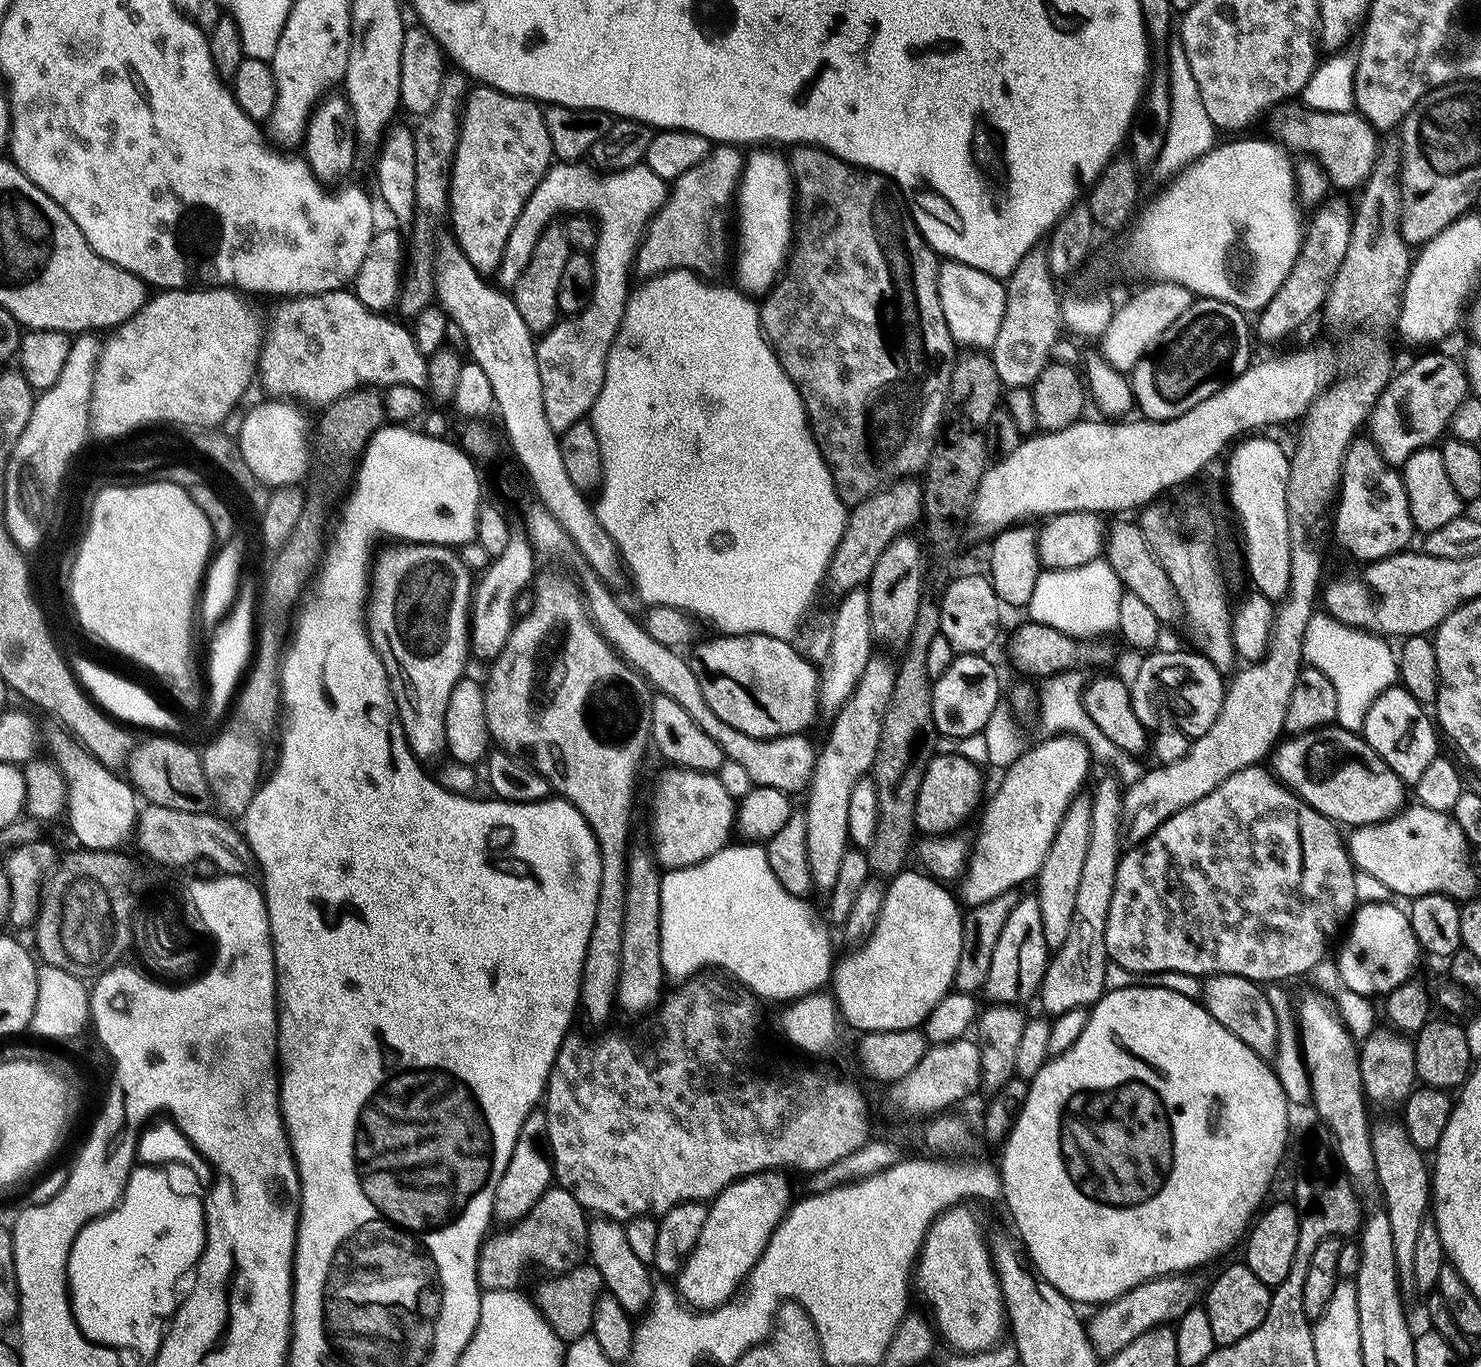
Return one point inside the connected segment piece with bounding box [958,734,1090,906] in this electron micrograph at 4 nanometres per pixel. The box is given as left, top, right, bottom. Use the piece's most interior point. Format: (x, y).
(1019, 822)

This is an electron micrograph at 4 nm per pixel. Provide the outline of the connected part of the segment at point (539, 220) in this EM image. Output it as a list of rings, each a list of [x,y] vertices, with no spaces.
[[[584,162],[553,163],[530,194],[526,206],[522,206],[522,214],[518,214],[518,222],[514,222],[510,238],[506,238],[500,266],[494,273],[501,285],[515,284],[530,258],[534,242],[551,221],[548,219],[558,212],[587,214],[594,218],[597,227],[596,246],[591,253],[594,286],[588,305],[578,315],[568,314],[557,319],[556,325],[543,333],[536,345],[538,378],[542,378],[542,406],[546,406],[546,419],[558,434],[585,419],[596,404],[606,374],[608,352],[628,305],[628,279],[634,276],[636,249],[640,247],[640,239],[652,215],[668,201],[670,191],[669,181],[654,174],[644,162],[605,171],[600,177],[595,174]]]

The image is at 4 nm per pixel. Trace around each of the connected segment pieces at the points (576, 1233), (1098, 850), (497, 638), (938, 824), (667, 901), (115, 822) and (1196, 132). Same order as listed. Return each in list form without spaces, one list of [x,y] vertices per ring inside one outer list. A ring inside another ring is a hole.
[[[549,1187],[547,1192],[540,1195],[538,1202],[527,1210],[529,1212],[513,1228],[497,1236],[489,1235],[480,1245],[476,1277],[480,1280],[481,1289],[489,1292],[519,1289],[520,1279],[531,1264],[545,1268],[545,1273],[559,1274],[585,1263],[589,1221],[584,1220],[585,1208],[565,1188]]]
[[[1107,774],[1090,792],[1090,846],[1086,850],[1086,862],[1082,865],[1082,879],[1078,882],[1078,894],[1074,897],[1074,914],[1070,934],[1066,942],[1051,953],[1044,981],[1040,983],[1038,1001],[1055,1018],[1075,1008],[1088,1008],[1104,995],[1107,966],[1110,963],[1106,950],[1106,914],[1110,910],[1110,894],[1114,892],[1116,867],[1122,855],[1122,821],[1120,798],[1122,785],[1115,775]]]
[[[520,524],[513,525],[509,545],[500,556],[477,579],[473,587],[470,609],[470,648],[473,655],[486,660],[495,659],[512,632],[515,614],[514,606],[518,594],[531,585],[536,574],[534,566],[535,549],[529,542],[527,529]]]
[[[956,752],[933,755],[921,778],[916,802],[915,827],[924,834],[952,834],[972,811],[981,807],[984,792],[984,776],[980,768],[968,756]]]
[[[733,843],[731,846],[724,848],[718,854],[714,854],[710,858],[706,858],[694,866],[690,866],[689,868],[673,868],[665,871],[663,875],[661,875],[660,950],[661,953],[666,954],[668,959],[666,964],[667,975],[669,977],[680,976],[679,978],[691,978],[697,975],[701,970],[723,970],[733,981],[739,982],[745,989],[747,989],[747,991],[760,998],[766,996],[770,1000],[784,1000],[783,1002],[791,1002],[793,1000],[799,1000],[801,996],[811,996],[813,992],[821,991],[821,989],[829,983],[830,977],[834,971],[832,940],[828,937],[827,930],[820,925],[819,918],[812,913],[812,908],[808,905],[809,901],[799,896],[791,896],[788,891],[780,885],[778,878],[774,878],[774,870],[770,870],[767,851],[765,851],[759,843],[751,843],[752,844]]]
[[[59,730],[49,738],[51,759],[60,768],[68,784],[66,821],[84,850],[116,850],[133,839],[138,815],[137,793],[123,775],[107,768],[89,754],[76,756],[78,744],[67,731]],[[121,776],[121,777],[120,777]]]
[[[1178,28],[1171,29],[1166,48],[1170,88],[1169,123],[1165,132],[1165,140],[1156,160],[1150,178],[1163,186],[1173,179],[1186,165],[1209,152],[1218,140],[1218,129],[1210,121],[1209,114],[1202,104],[1198,84],[1191,73],[1190,62],[1187,61],[1181,32]],[[1217,136],[1217,137],[1216,137]]]

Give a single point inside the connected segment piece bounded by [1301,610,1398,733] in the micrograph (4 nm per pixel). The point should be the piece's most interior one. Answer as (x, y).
(1361, 665)

